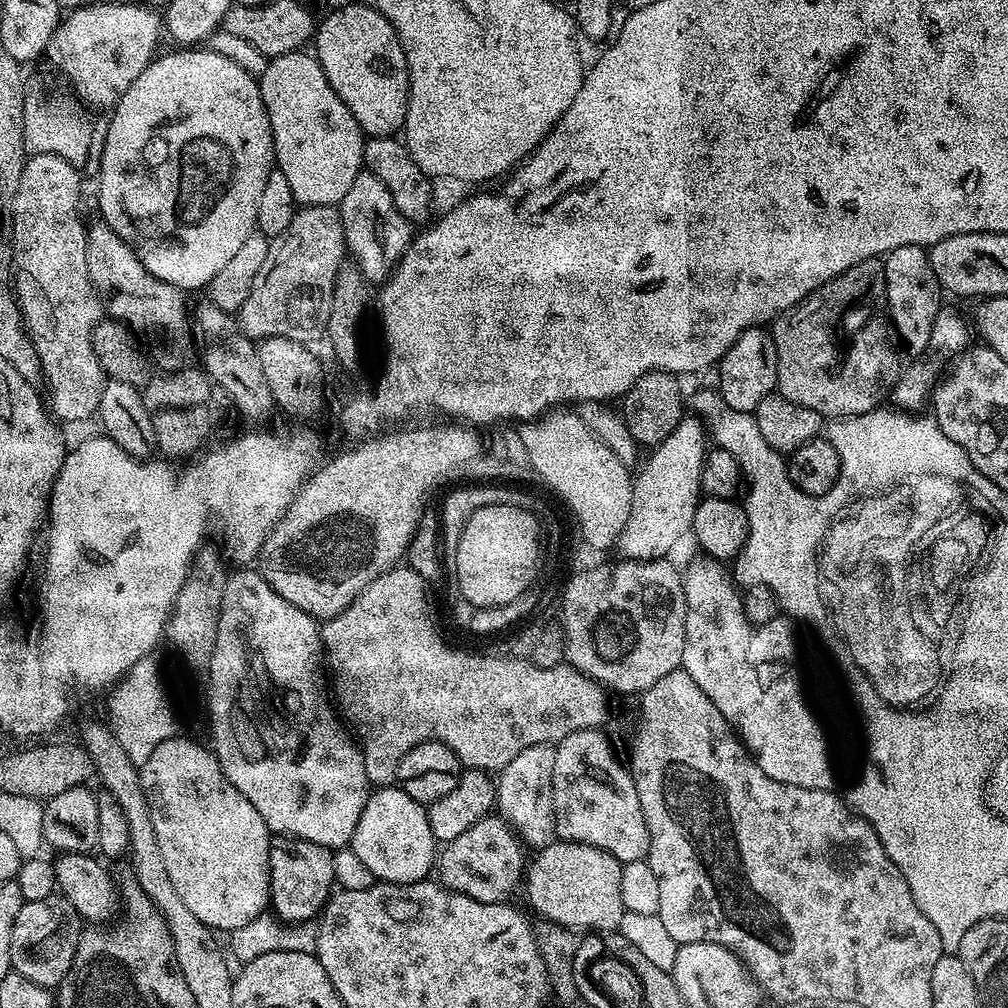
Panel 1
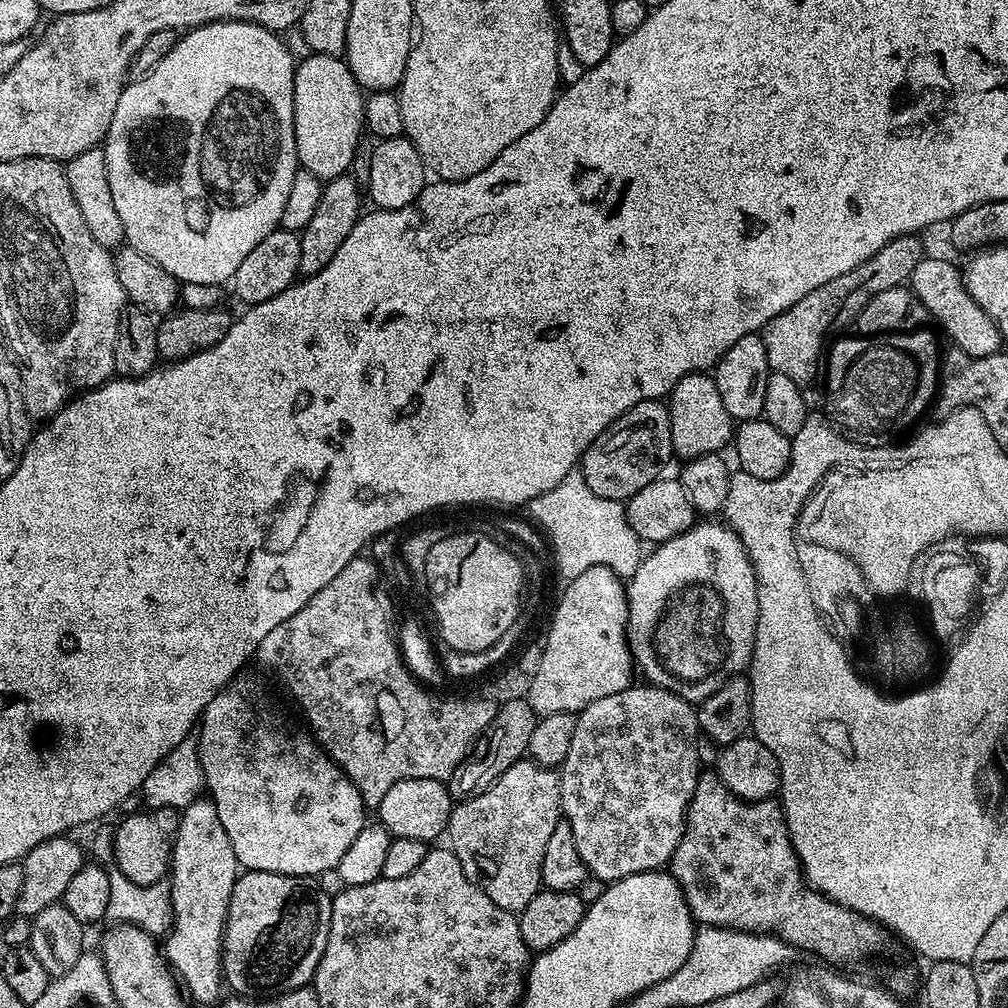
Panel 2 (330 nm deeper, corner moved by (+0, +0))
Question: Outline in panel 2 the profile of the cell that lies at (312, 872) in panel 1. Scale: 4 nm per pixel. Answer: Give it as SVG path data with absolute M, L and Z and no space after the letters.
M241 871L234 882L234 890L230 894L228 917L224 923L224 951L222 953L222 980L225 985L232 987L231 991L237 996L256 998L261 995L263 988L273 988L276 994L293 992L295 988L306 988L313 983L316 967L322 958L322 950L326 950L326 938L330 934L330 914L332 913L332 897L327 896L319 883L311 876L287 876L273 872Z

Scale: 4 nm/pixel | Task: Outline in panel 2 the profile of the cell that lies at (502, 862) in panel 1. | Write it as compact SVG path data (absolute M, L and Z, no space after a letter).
M525 758L510 766L510 770L499 776L482 794L459 801L453 807L446 840L458 862L462 862L462 870L484 891L486 898L490 898L494 906L502 906L502 910L519 914L530 906L530 898L542 890L542 854L546 854L550 834L554 834L554 826L558 826L561 819L559 775L531 758Z

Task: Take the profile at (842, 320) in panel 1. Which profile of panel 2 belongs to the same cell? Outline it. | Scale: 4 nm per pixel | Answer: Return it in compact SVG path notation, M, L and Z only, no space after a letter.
M916 234L894 238L886 246L882 246L882 250L866 258L862 266L850 270L850 274L833 278L831 282L826 282L826 286L818 286L818 290L810 290L810 294L806 294L806 298L801 298L799 302L794 302L790 310L782 310L782 314L775 316L762 329L769 369L778 374L786 374L786 378L794 378L794 382L801 386L808 386L815 378L816 371L819 368L821 371L822 357L829 343L828 335L847 324L849 327L862 306L866 306L868 297L882 290L899 288L911 281L914 266L918 266L918 262L922 262L926 255L920 239Z

